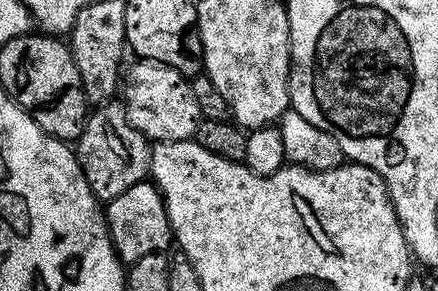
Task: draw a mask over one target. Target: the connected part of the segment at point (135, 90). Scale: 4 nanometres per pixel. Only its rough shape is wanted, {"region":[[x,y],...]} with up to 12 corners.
{"region":[[148,58],[121,90],[148,140],[194,139],[201,117],[188,75]]}

